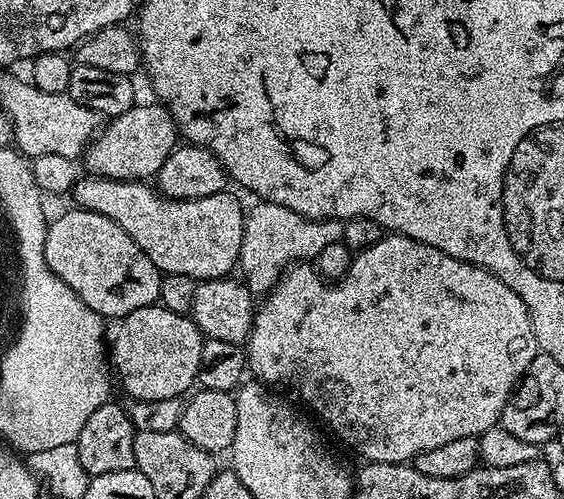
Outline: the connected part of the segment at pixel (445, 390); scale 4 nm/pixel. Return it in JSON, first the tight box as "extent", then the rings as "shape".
{"extent":[245,233,541,463],"shape":[[[387,233],[373,247],[358,250],[352,256],[349,271],[343,278],[334,283],[323,280],[315,271],[314,264],[296,263],[280,276],[274,289],[262,298],[255,310],[255,322],[251,335],[245,342],[246,364],[250,372],[260,382],[271,387],[279,387],[284,381],[291,389],[299,392],[299,397],[348,445],[363,456],[364,462],[404,463],[414,462],[421,451],[433,451],[433,447],[441,447],[444,443],[453,443],[453,439],[480,437],[489,427],[500,424],[503,408],[514,391],[515,384],[523,377],[525,367],[533,363],[533,359],[541,352],[535,332],[529,319],[529,311],[525,303],[517,295],[517,291],[509,291],[501,279],[497,279],[489,271],[476,265],[465,263],[461,259],[453,259],[453,255],[445,255],[445,251],[437,251],[437,247],[429,247],[425,243],[417,243],[417,239],[403,237],[399,233]]]}

